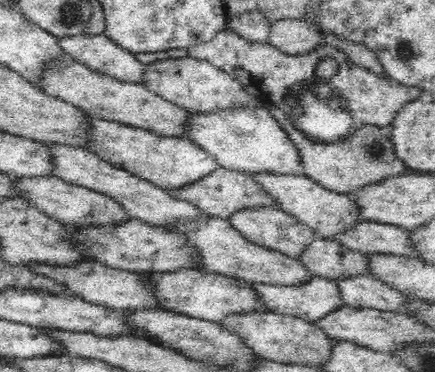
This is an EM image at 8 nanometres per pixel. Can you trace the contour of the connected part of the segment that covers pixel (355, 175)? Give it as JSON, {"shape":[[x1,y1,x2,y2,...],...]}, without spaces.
{"shape":[[267,105,266,109,301,150,306,177,317,181,329,191,353,196,355,193,363,191,365,187,381,184,389,177,401,176,410,172,402,159,396,156,390,138,382,135,377,127,362,126,353,135,349,135,347,140,335,144,321,144,307,138,278,107]]}

